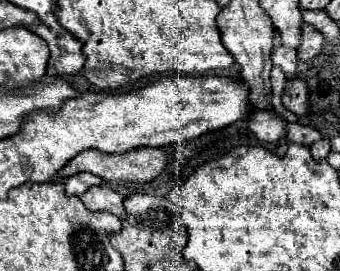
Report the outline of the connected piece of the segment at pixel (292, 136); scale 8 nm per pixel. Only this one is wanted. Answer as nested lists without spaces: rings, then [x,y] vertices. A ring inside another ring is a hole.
[[[289,123],[287,125],[287,135],[283,139],[283,143],[291,141],[291,143],[297,143],[297,145],[305,145],[305,147],[311,147],[315,141],[321,139],[321,133],[313,127],[305,127],[305,125],[299,125],[299,123]]]

